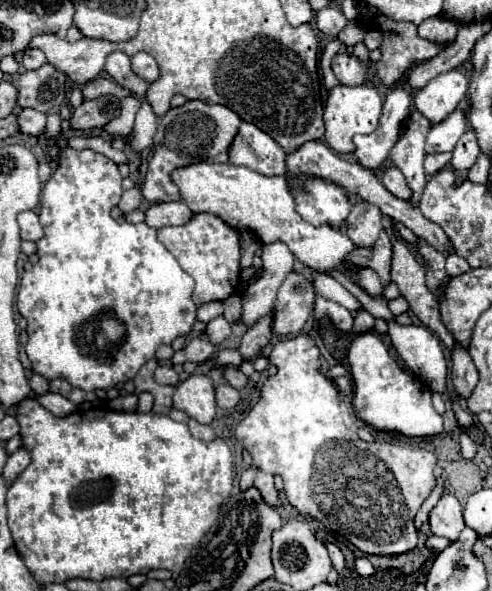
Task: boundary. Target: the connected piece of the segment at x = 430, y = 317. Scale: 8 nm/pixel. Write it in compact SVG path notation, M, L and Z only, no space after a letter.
M383 216L383 226L385 226L385 230L389 232L389 236L391 236L391 240L393 240L391 280L399 286L401 296L403 296L403 298L409 302L409 306L411 306L411 312L413 312L413 314L415 314L429 330L433 330L433 332L441 338L441 342L451 350L451 348L453 348L453 336L451 336L451 332L445 328L443 320L441 320L441 312L439 312L439 302L437 302L437 298L435 298L433 292L427 288L427 282L425 282L425 268L417 262L417 258L409 252L409 248L407 248L401 240L395 238L395 232L393 232L393 220L391 220L389 216Z

